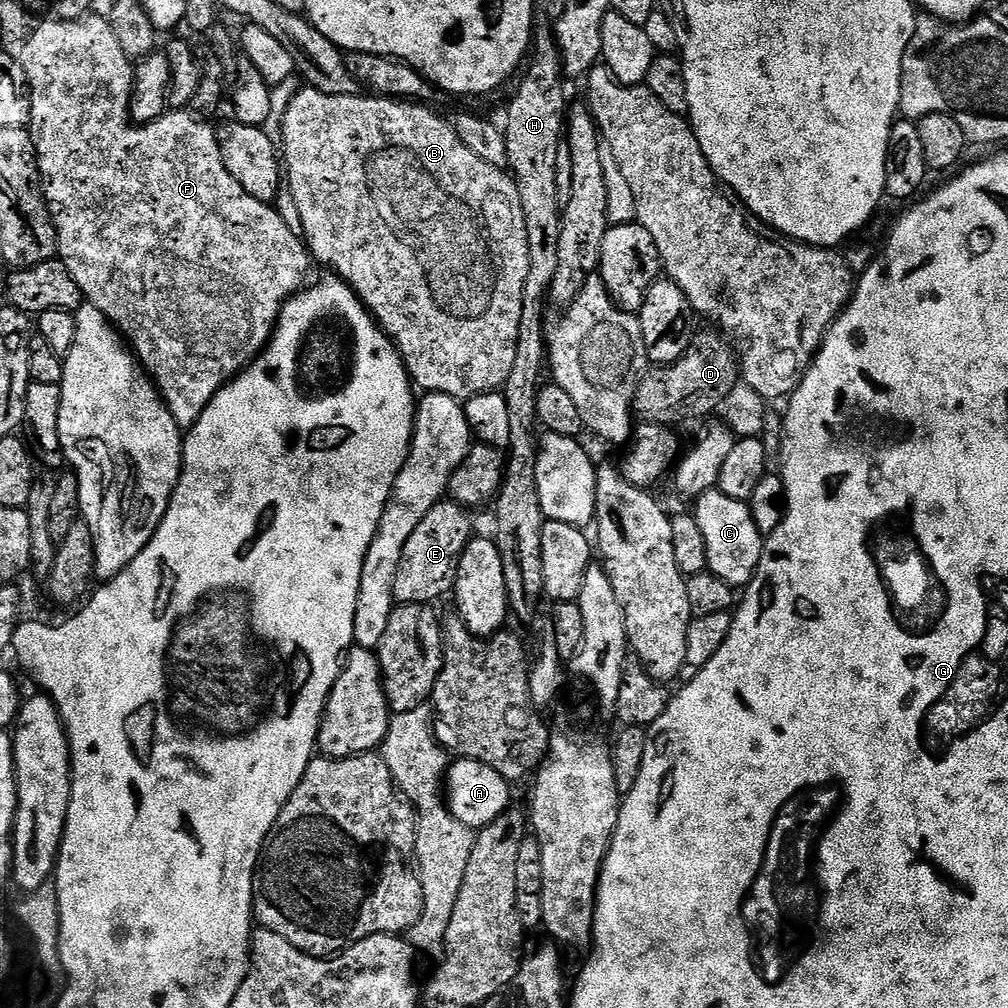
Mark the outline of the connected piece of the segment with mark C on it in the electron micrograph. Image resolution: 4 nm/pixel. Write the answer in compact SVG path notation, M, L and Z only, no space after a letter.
M713 490L698 497L694 508L698 527L702 529L702 538L706 538L707 571L722 578L722 582L732 585L733 589L743 589L758 570L766 539L765 533L760 532L754 522L751 507L743 500Z

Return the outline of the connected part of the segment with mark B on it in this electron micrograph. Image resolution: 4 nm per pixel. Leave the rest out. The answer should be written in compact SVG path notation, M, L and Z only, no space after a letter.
M304 86L297 92L296 97L290 102L286 110L286 118L282 126L284 142L282 145L282 164L286 169L286 188L291 192L294 202L298 202L298 214L302 214L302 226L304 227L303 239L306 247L315 263L329 264L331 271L346 281L356 291L360 300L368 307L369 312L375 318L380 329L392 339L396 349L400 352L404 364L408 367L408 374L412 377L413 385L425 393L441 392L447 396L455 396L457 400L466 402L472 396L481 396L484 392L495 392L503 389L506 378L510 378L510 366L514 366L514 350L518 346L518 322L522 322L522 290L526 286L526 274L530 270L530 246L526 238L526 218L522 218L522 202L518 202L518 190L511 175L503 168L495 168L489 162L478 158L477 154L471 152L462 144L458 134L447 119L435 116L425 105L420 102L401 102L391 98L381 98L375 94L357 94L354 96L328 96L320 93L316 88Z

